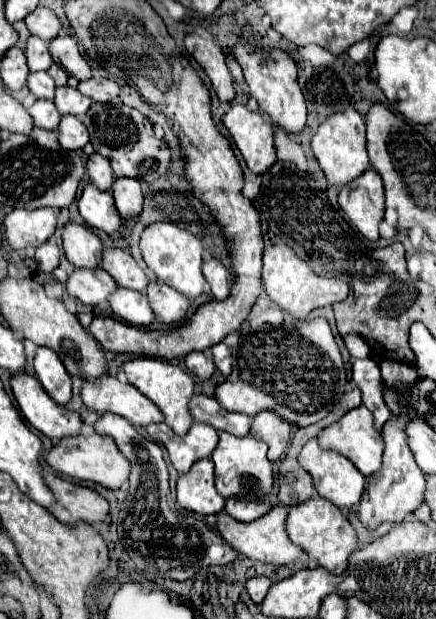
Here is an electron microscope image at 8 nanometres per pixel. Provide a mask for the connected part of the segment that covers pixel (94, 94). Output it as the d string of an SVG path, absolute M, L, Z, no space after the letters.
M87 79L87 81L81 81L77 89L99 103L109 103L119 97L119 85L109 79Z

